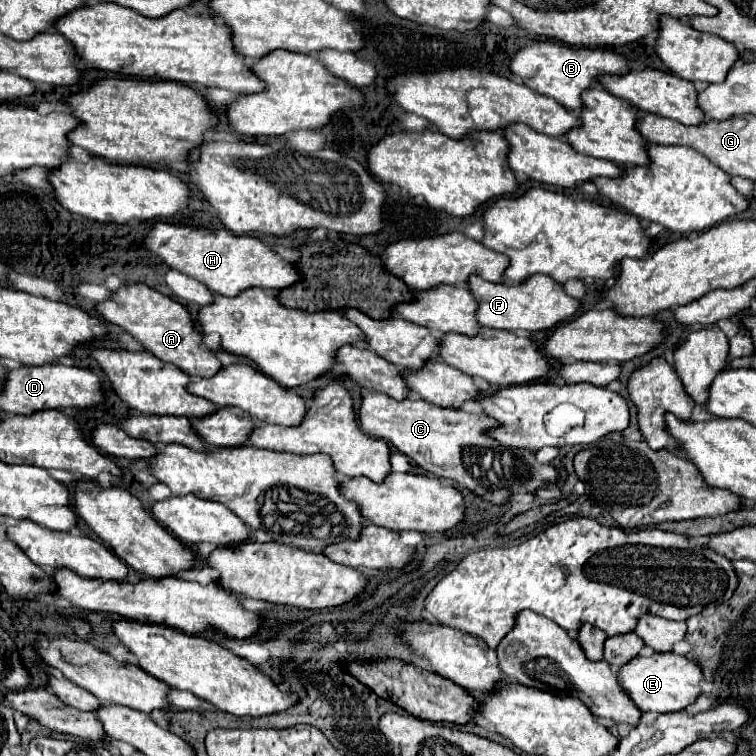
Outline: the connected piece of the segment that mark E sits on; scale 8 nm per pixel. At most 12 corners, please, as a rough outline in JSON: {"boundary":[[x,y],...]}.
{"boundary":[[642,652],[618,668],[640,710],[678,712],[698,698],[688,656]]}

